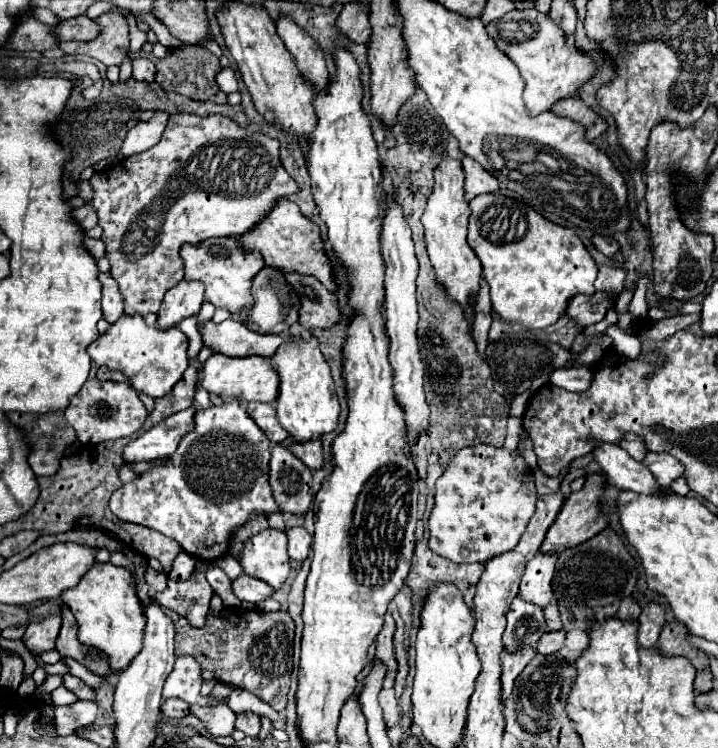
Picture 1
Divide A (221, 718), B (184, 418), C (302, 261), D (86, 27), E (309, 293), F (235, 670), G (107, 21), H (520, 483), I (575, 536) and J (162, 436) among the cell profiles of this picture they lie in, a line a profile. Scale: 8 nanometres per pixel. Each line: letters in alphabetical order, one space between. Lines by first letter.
A
B J
C
D
E
F
G
H
I

